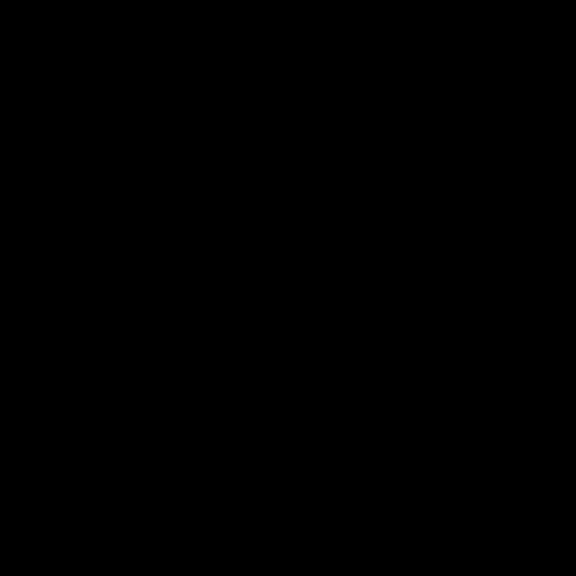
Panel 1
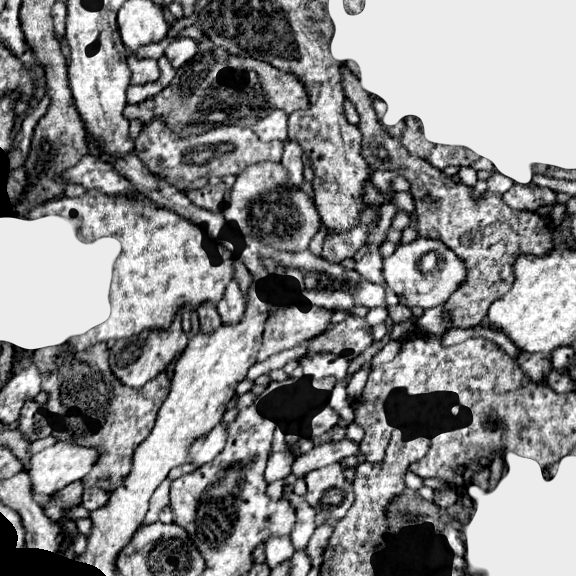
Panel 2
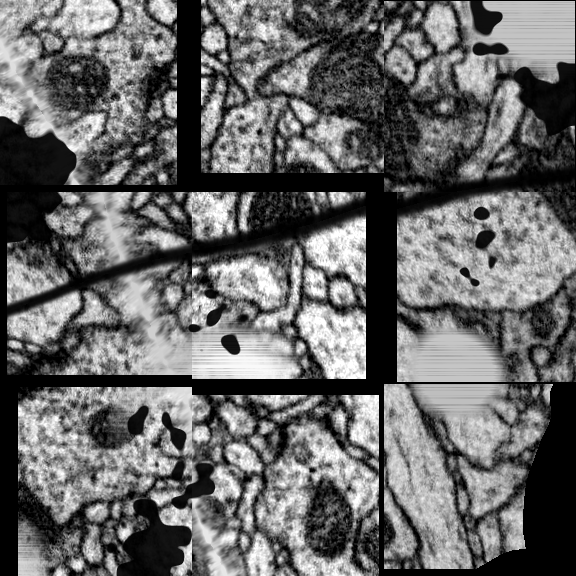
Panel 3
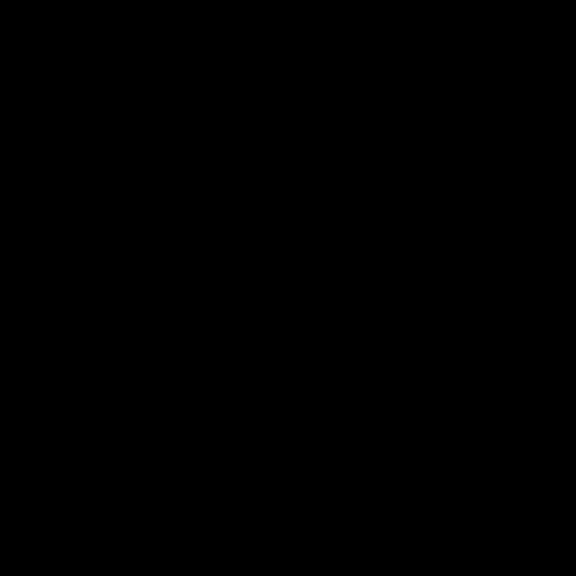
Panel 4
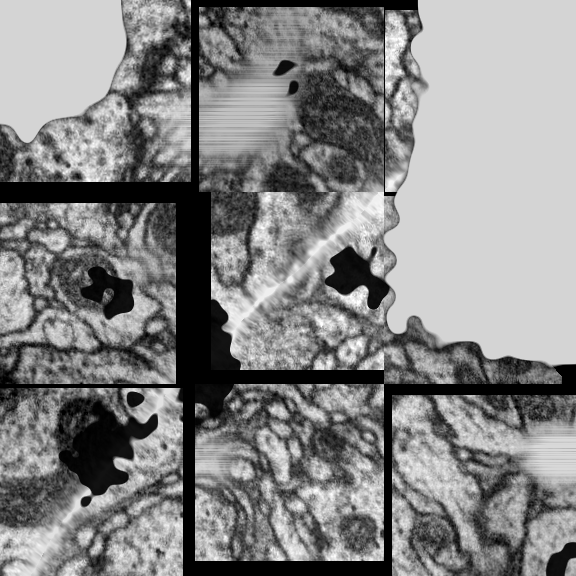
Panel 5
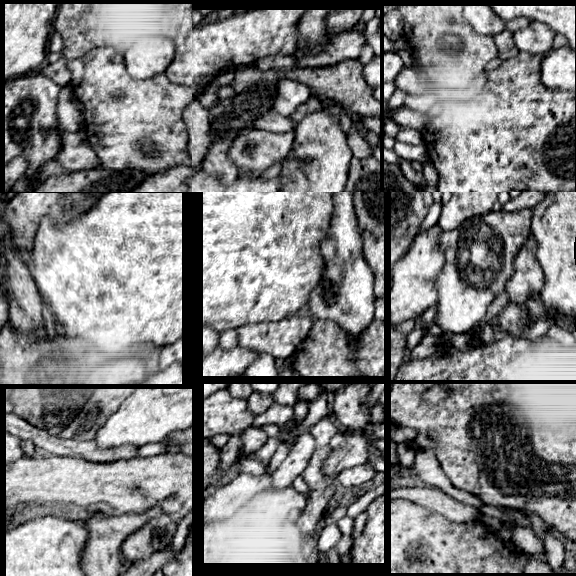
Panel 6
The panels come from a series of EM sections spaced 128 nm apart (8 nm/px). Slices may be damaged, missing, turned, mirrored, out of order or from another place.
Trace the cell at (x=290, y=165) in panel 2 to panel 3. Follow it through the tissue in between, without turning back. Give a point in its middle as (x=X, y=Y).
(x=289, y=125)

